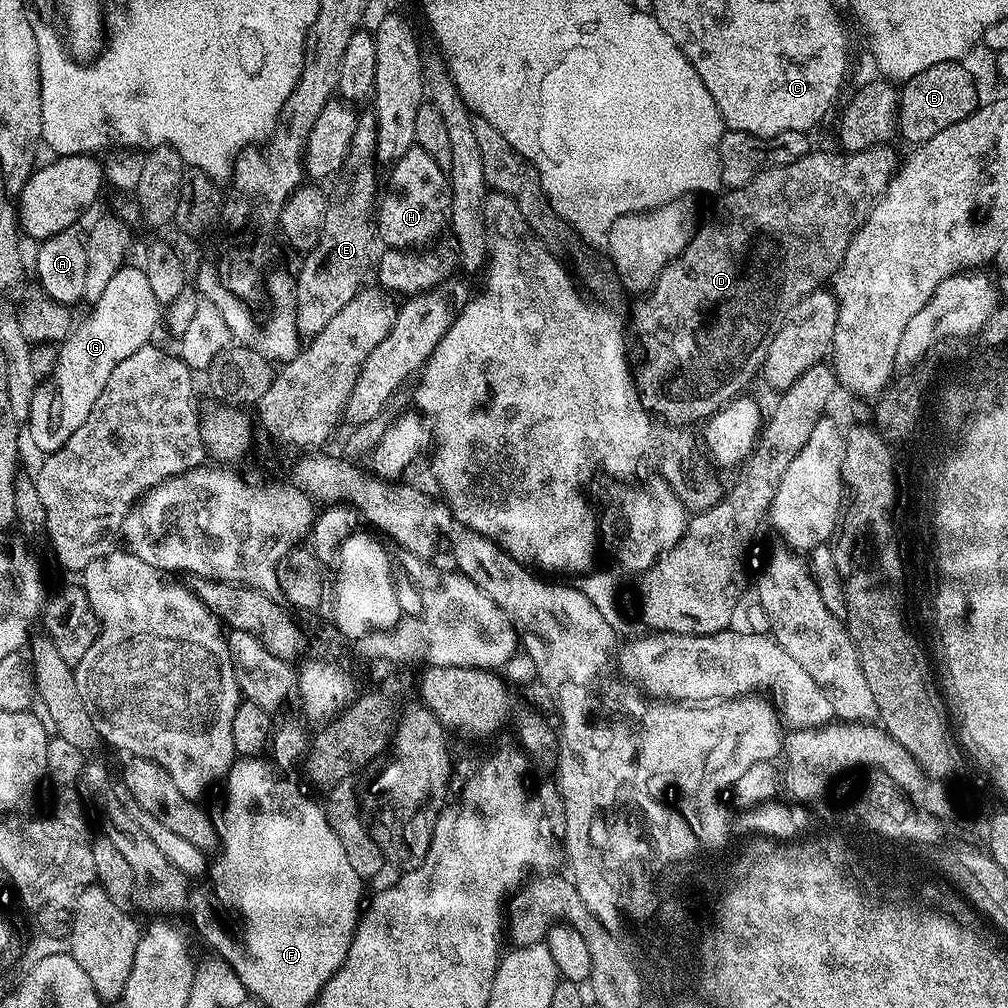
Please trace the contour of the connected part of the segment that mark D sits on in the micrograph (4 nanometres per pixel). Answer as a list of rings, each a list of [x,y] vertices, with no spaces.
[[[881,146],[867,148],[861,152],[812,150],[792,164],[765,167],[748,184],[725,191],[719,197],[721,200],[715,201],[715,212],[710,229],[705,229],[705,232],[696,231],[692,235],[688,245],[660,271],[655,284],[637,299],[640,301],[632,308],[632,328],[636,331],[636,340],[640,343],[641,350],[644,351],[644,365],[641,366],[640,372],[638,368],[634,379],[640,393],[640,400],[653,417],[661,416],[664,419],[663,423],[668,426],[696,426],[692,425],[696,423],[699,425],[715,416],[725,404],[730,404],[737,399],[755,376],[757,379],[758,373],[766,362],[766,354],[770,354],[770,344],[774,342],[778,330],[782,330],[782,326],[788,320],[790,310],[794,310],[794,306],[798,306],[802,298],[806,298],[812,292],[821,291],[827,285],[824,283],[827,280],[829,283],[839,272],[840,264],[844,260],[854,234],[860,231],[872,212],[873,204],[883,197],[889,182],[896,175],[898,159],[896,160],[895,154],[890,149],[891,147]]]

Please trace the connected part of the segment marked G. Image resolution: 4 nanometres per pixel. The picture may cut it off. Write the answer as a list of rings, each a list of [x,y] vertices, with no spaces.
[[[125,264],[121,267],[118,273],[110,278],[109,285],[106,286],[102,297],[93,301],[91,308],[90,314],[81,323],[79,321],[71,335],[59,345],[50,382],[41,383],[33,395],[26,424],[27,428],[29,427],[28,436],[40,454],[57,452],[59,448],[64,448],[74,431],[86,422],[86,418],[89,417],[95,402],[102,394],[102,389],[106,386],[107,379],[110,378],[114,367],[123,359],[134,354],[136,350],[147,347],[153,341],[151,338],[155,334],[158,324],[160,326],[162,322],[162,305],[154,297],[150,280],[146,277],[143,267],[139,265]]]

